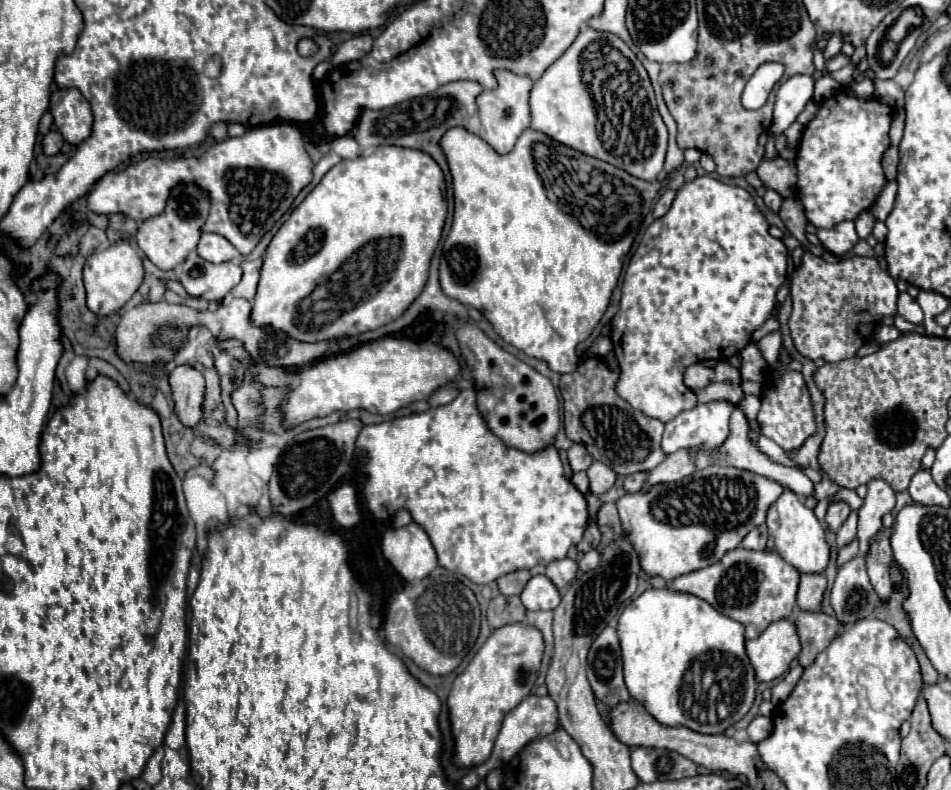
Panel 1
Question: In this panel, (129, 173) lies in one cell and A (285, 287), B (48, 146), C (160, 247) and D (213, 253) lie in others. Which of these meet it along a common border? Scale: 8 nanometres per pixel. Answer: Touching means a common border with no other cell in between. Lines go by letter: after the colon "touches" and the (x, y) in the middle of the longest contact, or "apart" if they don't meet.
A: touches (289, 211)
B: apart
C: touches (168, 196)
D: touches (226, 239)

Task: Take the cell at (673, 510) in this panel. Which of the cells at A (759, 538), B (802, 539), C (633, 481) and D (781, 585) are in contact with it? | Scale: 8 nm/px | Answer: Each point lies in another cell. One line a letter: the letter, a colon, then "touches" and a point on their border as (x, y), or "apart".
A: touches (750, 531)
B: touches (773, 503)
C: touches (632, 492)
D: touches (703, 567)

